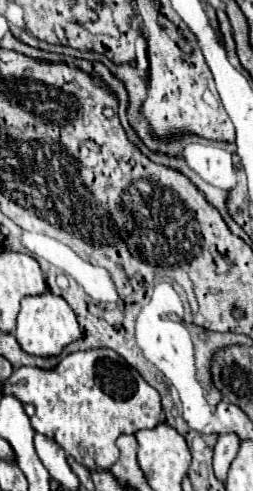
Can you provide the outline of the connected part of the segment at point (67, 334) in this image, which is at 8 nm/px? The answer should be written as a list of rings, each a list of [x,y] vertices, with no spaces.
[[[46,289],[42,295],[36,295],[36,297],[24,297],[22,309],[18,313],[16,339],[26,353],[52,357],[52,355],[58,355],[68,343],[76,341],[78,337],[80,337],[80,327],[78,327],[76,315],[64,297],[54,295],[50,289]]]

